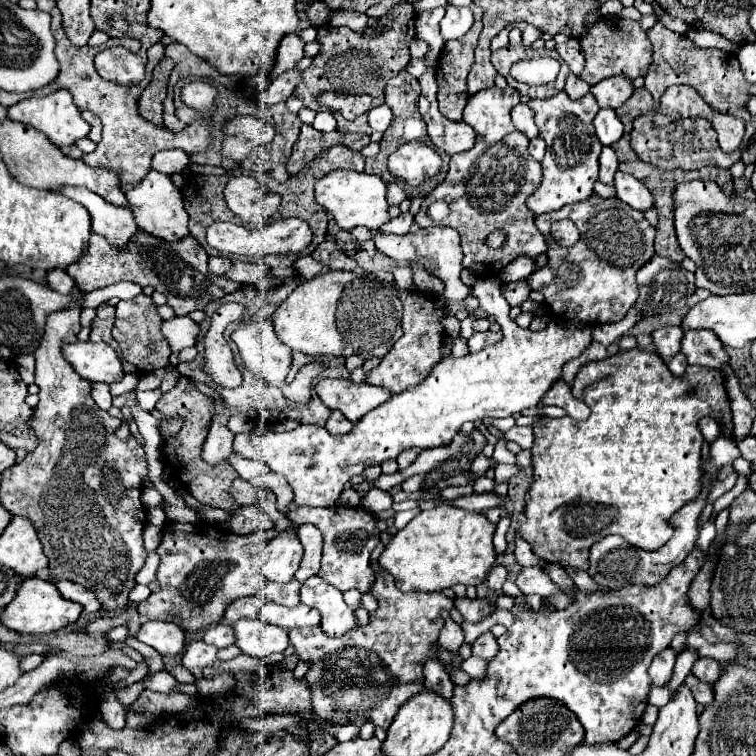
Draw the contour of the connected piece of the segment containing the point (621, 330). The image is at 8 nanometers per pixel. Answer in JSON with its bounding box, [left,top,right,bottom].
[592,306,638,347]

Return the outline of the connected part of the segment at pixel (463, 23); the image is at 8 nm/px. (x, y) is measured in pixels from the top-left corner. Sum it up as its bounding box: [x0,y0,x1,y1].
[441,6,473,42]

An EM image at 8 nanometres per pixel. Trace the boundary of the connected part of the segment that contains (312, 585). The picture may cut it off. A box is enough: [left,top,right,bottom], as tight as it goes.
[301,576,355,638]

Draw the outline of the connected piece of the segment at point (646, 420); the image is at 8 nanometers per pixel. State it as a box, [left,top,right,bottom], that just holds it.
[519,348,733,570]

